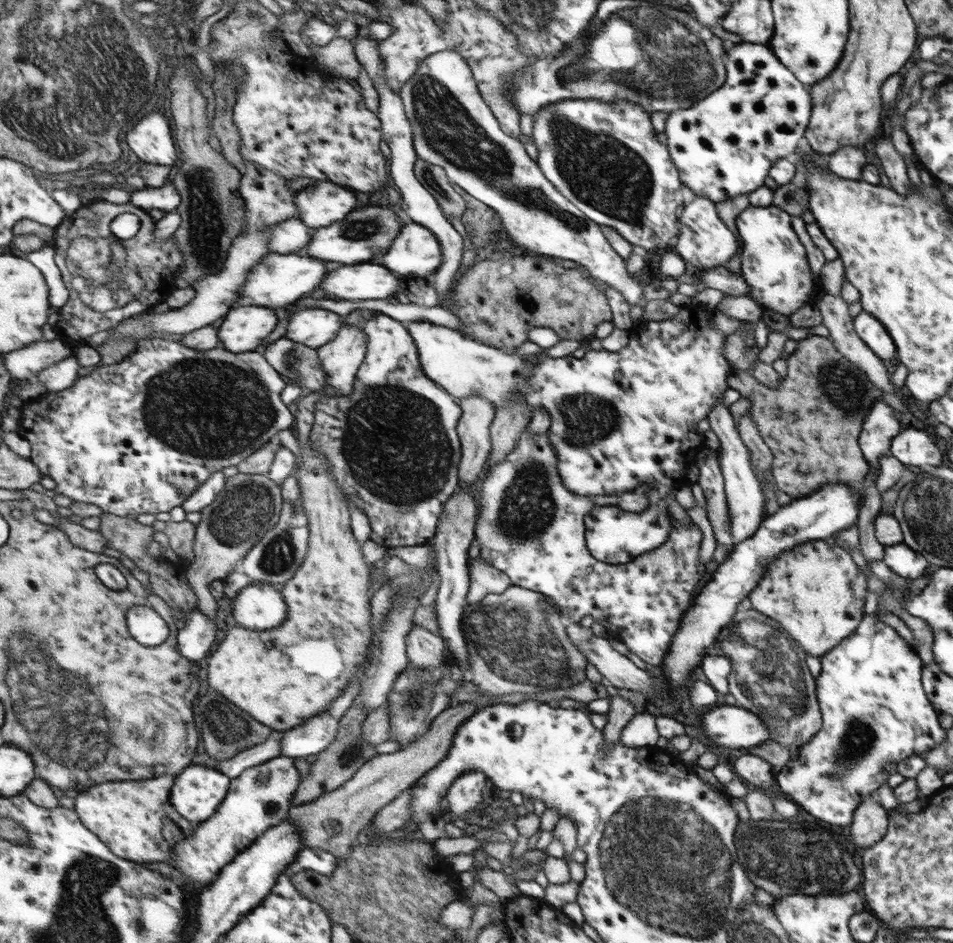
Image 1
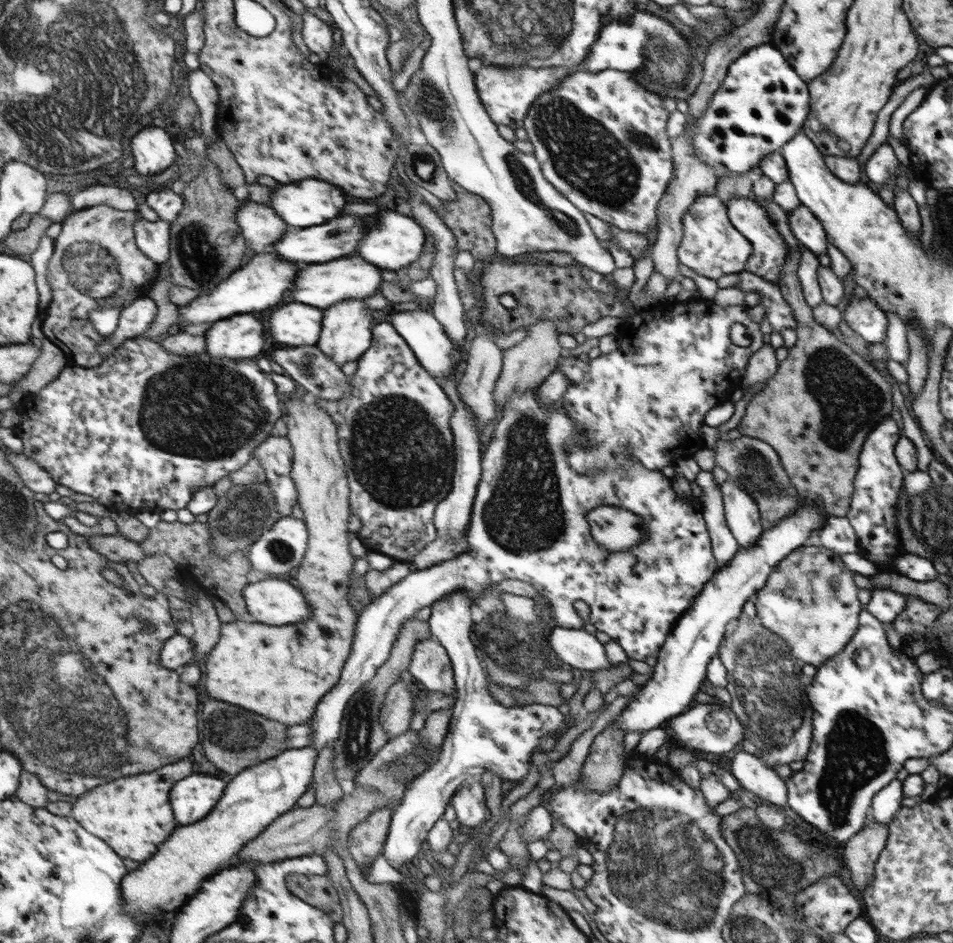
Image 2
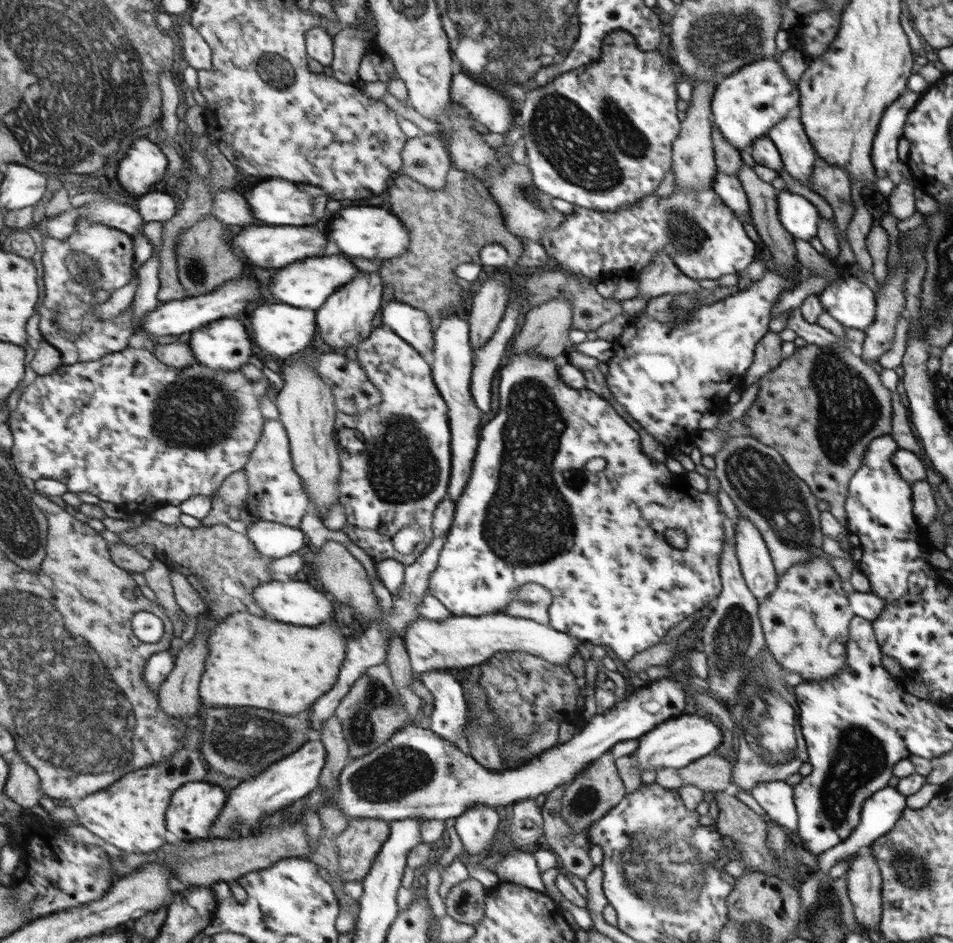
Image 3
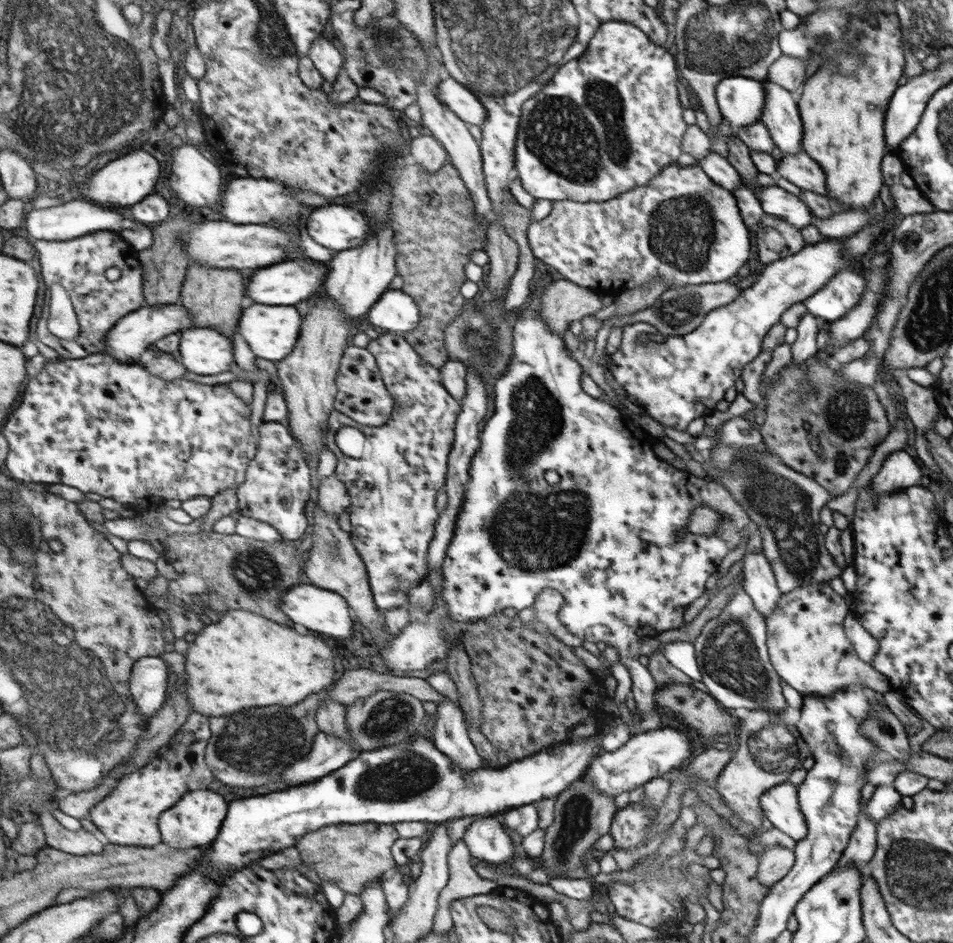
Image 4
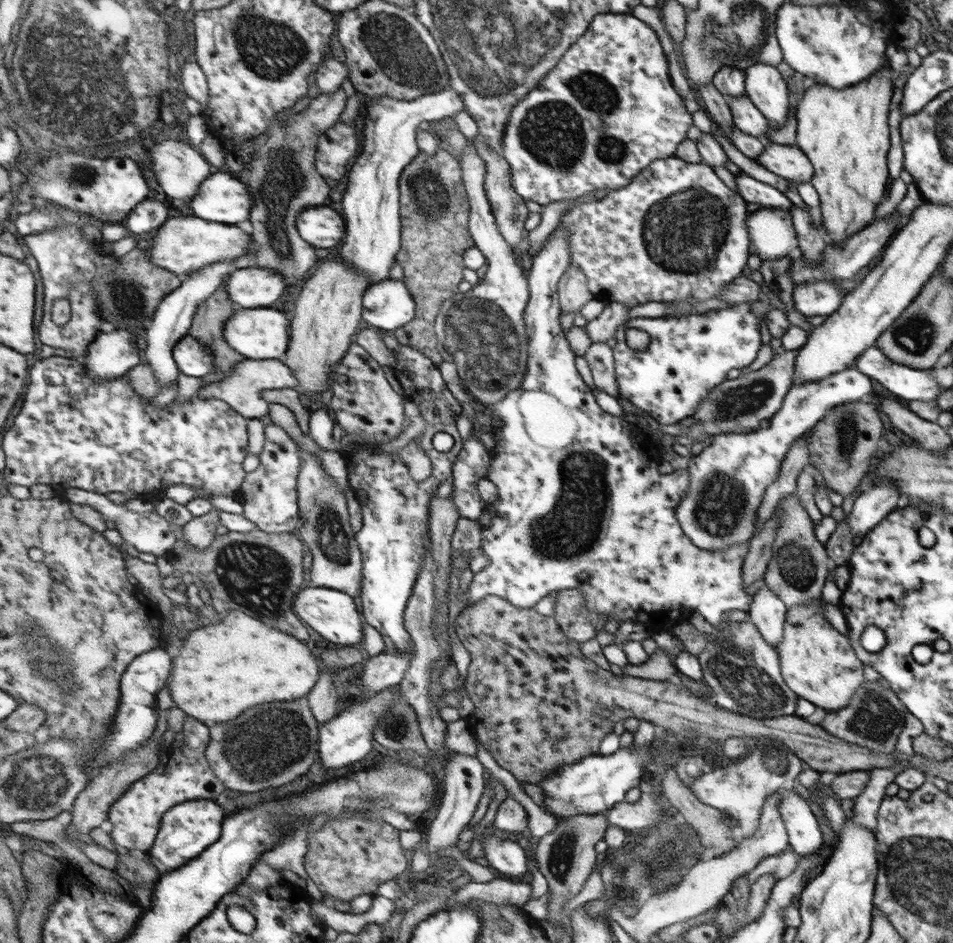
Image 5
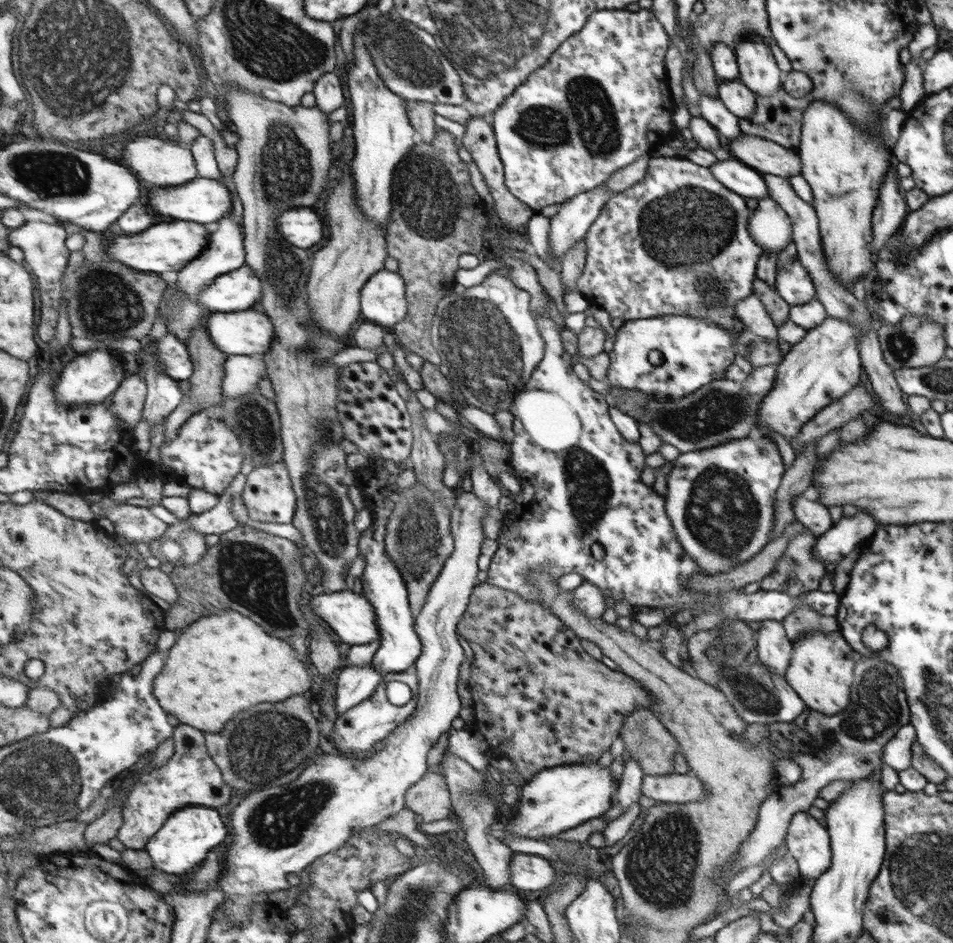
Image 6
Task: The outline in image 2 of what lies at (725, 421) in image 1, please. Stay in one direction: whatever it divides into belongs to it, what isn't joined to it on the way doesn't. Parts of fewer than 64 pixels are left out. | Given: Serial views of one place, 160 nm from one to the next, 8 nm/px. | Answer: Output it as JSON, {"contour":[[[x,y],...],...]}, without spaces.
{"contour":[[[728,477],[719,488],[731,533],[740,547],[753,545],[764,530],[758,505],[734,477]]]}

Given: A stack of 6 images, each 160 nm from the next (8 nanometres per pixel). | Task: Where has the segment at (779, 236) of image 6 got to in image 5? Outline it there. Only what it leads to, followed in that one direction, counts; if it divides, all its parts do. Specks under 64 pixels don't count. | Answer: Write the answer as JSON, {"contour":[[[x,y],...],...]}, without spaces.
{"contour":[[[759,208],[749,218],[749,229],[755,254],[763,261],[780,260],[798,252],[799,240],[789,211]]]}

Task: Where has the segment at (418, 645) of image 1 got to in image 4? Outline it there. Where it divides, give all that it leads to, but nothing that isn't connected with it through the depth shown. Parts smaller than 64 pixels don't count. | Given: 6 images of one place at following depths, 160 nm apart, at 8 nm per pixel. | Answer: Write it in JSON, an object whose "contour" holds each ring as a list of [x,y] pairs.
{"contour":[[[448,697],[438,706],[437,722],[434,728],[434,741],[449,756],[454,764],[458,764],[466,774],[482,768],[482,757],[476,753],[468,737],[467,722],[463,712]]]}

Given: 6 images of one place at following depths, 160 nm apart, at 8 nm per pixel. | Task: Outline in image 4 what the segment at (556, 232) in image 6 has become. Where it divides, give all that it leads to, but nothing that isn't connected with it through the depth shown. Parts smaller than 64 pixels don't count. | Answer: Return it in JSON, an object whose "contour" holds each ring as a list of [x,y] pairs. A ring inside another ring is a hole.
{"contour":[[[551,267],[545,268],[543,276],[534,284],[535,291],[532,293],[532,304],[524,310],[520,318],[513,318],[513,336],[518,336],[518,356],[514,356],[514,364],[509,364],[509,369],[502,372],[497,378],[494,414],[488,418],[488,422],[484,424],[484,430],[480,434],[480,446],[476,454],[472,457],[471,467],[469,470],[470,482],[468,482],[465,490],[465,499],[462,503],[450,541],[446,558],[443,560],[443,583],[442,596],[447,608],[447,613],[455,621],[462,621],[467,624],[477,622],[478,619],[486,619],[496,617],[505,608],[516,608],[520,611],[524,608],[532,607],[538,594],[544,589],[554,589],[560,592],[564,597],[564,604],[557,610],[560,622],[578,638],[588,642],[604,642],[611,645],[618,651],[619,662],[624,664],[630,672],[632,679],[631,693],[637,704],[638,715],[641,716],[638,724],[639,732],[648,732],[662,728],[662,718],[660,713],[655,712],[655,691],[658,689],[656,682],[647,666],[643,666],[639,658],[641,656],[641,648],[645,647],[646,640],[651,640],[654,636],[658,636],[658,632],[672,631],[682,624],[682,614],[684,608],[688,608],[696,598],[700,598],[706,592],[706,582],[708,578],[718,570],[718,564],[724,560],[724,556],[731,552],[740,544],[740,533],[744,526],[751,524],[748,513],[737,501],[733,499],[733,495],[722,484],[712,484],[709,478],[700,478],[687,470],[682,470],[671,465],[670,462],[659,459],[655,454],[652,446],[655,442],[649,434],[644,432],[640,427],[630,422],[630,418],[622,412],[622,410],[612,405],[606,400],[600,400],[588,395],[582,387],[580,387],[580,378],[583,375],[582,367],[574,360],[570,352],[568,352],[562,336],[554,335],[552,329],[546,325],[546,321],[540,317],[540,304],[542,304],[542,296],[544,290],[554,282],[554,280],[562,278]],[[554,470],[560,476],[558,484],[550,484],[546,480],[546,472]],[[701,504],[712,505],[718,512],[721,512],[721,531],[715,535],[695,535],[694,533],[684,533],[681,537],[677,532],[686,528],[689,524],[693,510]]]}

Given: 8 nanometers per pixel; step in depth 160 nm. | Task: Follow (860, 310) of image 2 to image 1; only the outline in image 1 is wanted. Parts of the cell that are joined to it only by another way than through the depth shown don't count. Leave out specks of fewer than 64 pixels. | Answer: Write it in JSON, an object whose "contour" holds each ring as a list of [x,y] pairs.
{"contour":[[[862,311],[853,319],[853,328],[872,352],[882,361],[892,361],[897,355],[894,340],[884,325],[874,316]]]}

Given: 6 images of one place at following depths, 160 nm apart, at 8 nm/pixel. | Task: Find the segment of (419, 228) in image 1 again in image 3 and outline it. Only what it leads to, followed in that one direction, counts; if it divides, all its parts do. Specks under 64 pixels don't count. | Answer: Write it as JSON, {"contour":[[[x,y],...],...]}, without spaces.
{"contour":[[[354,206],[340,211],[338,218],[332,219],[329,237],[343,254],[351,257],[368,258],[369,260],[382,259],[390,261],[400,258],[411,249],[413,238],[410,229],[404,224],[401,216],[391,209],[376,208],[376,206]]]}

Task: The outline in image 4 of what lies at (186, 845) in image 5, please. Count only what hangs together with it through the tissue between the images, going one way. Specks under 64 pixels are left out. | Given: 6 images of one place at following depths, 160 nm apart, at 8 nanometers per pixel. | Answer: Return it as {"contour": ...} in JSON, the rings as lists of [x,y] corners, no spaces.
{"contour":[[[210,789],[194,791],[190,796],[187,795],[177,807],[162,815],[161,832],[164,832],[164,844],[182,850],[213,845],[221,836],[229,812],[230,804],[222,794]]]}

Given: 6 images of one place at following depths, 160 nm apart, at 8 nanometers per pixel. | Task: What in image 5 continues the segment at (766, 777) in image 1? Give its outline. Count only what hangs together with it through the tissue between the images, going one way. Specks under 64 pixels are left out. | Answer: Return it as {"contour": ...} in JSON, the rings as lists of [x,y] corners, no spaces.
{"contour":[[[790,792],[778,811],[788,830],[789,845],[796,854],[809,855],[821,849],[823,835],[808,802]]]}

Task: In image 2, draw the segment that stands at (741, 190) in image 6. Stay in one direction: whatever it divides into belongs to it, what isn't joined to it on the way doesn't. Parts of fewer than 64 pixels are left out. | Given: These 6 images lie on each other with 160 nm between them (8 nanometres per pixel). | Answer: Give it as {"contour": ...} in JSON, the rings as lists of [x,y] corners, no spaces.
{"contour":[[[801,204],[790,211],[788,217],[789,227],[800,244],[808,247],[817,255],[827,254],[829,242],[825,230],[809,208]]]}

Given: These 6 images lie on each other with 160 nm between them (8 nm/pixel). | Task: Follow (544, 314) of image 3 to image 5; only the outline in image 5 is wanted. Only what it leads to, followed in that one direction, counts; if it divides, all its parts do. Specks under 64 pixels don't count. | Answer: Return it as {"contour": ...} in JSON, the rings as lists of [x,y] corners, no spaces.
{"contour":[[[570,264],[557,285],[562,313],[578,314],[586,303],[595,299],[587,286],[586,275],[579,266]]]}

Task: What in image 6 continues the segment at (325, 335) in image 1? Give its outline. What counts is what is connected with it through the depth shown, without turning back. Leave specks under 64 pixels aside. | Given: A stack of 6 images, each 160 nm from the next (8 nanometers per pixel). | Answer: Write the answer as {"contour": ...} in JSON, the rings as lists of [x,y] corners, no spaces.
{"contour":[[[253,309],[214,312],[209,332],[217,346],[230,356],[266,355],[277,341],[277,326],[270,316]]]}

